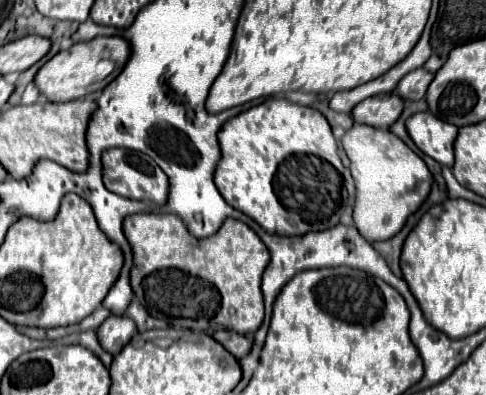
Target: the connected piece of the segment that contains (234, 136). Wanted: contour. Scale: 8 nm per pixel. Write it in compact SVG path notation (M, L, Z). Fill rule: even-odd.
M273 98L273 100L265 100L245 112L241 112L239 116L227 120L219 134L219 146L221 146L221 160L217 162L217 168L215 168L215 174L213 174L213 180L215 180L215 186L217 190L221 192L221 196L225 198L225 202L229 202L233 208L239 208L243 214L251 216L259 226L263 226L269 234L279 234L279 236L301 236L305 232L311 232L311 230L327 230L335 224L339 224L339 210L341 210L341 184L343 184L343 164L337 156L337 140L333 138L331 134L331 126L327 124L325 116L319 112L319 110L313 110L313 108L307 108L307 106L299 106L299 104L293 104L285 98Z

